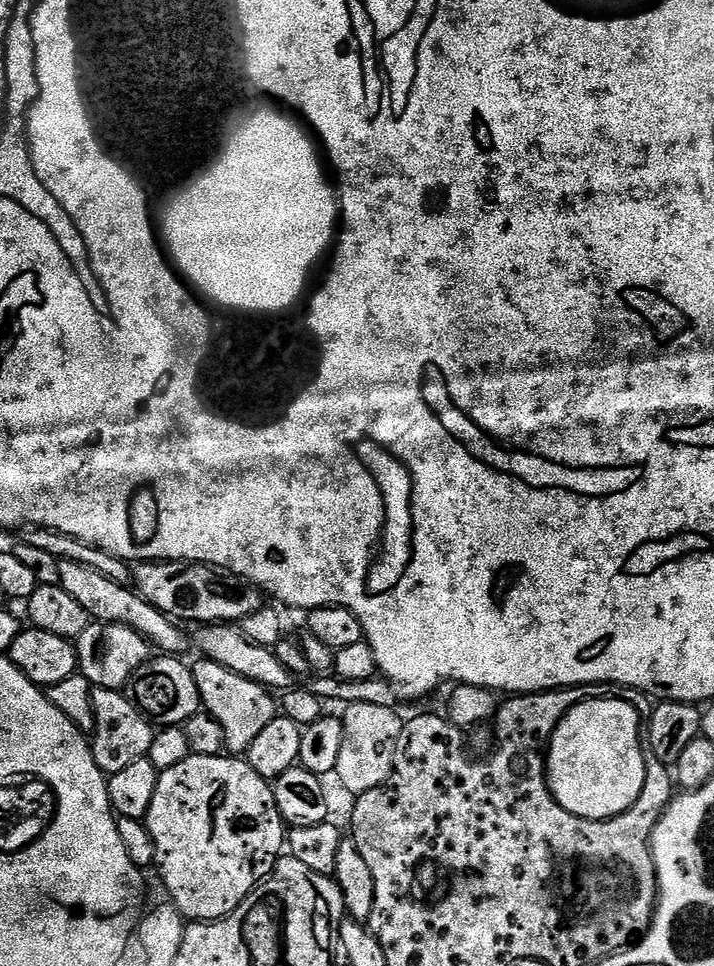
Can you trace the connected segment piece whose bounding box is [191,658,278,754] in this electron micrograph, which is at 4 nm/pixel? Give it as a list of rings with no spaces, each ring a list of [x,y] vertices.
[[[197,659],[197,664],[191,665],[194,674],[194,682],[198,682],[198,692],[200,694],[200,703],[203,711],[209,716],[213,716],[218,722],[220,731],[224,734],[224,747],[229,753],[244,754],[247,753],[250,742],[254,742],[254,738],[258,738],[258,734],[262,734],[262,730],[266,726],[270,726],[270,722],[275,720],[278,715],[278,700],[276,700],[271,691],[264,685],[254,682],[250,678],[242,678],[242,674],[234,674],[234,670],[226,670],[226,666],[218,666],[218,662]]]

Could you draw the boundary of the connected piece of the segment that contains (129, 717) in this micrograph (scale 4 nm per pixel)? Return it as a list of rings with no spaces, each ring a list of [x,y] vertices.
[[[93,688],[94,730],[90,733],[90,743],[94,762],[105,774],[111,774],[147,757],[150,742],[154,742],[154,725],[140,707],[132,701],[131,695],[115,688]]]

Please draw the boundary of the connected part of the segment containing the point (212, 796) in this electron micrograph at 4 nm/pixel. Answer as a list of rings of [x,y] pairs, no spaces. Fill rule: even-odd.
[[[228,754],[218,756],[191,755],[186,758],[186,762],[178,762],[178,766],[170,766],[170,770],[160,773],[158,786],[154,790],[154,799],[150,802],[146,823],[150,830],[150,838],[154,838],[154,846],[156,847],[155,867],[160,868],[160,876],[164,879],[164,888],[168,891],[167,899],[184,915],[185,921],[211,922],[230,915],[276,869],[276,862],[281,859],[286,848],[286,825],[280,816],[272,789],[273,785],[269,781],[263,780],[249,766],[247,759],[233,758]]]

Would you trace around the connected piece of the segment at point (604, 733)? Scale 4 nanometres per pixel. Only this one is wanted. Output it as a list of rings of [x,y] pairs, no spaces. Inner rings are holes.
[[[587,697],[582,703],[575,704],[570,711],[561,719],[555,732],[552,735],[551,742],[548,745],[548,785],[551,793],[564,810],[576,817],[586,818],[587,820],[608,820],[611,817],[620,816],[630,808],[641,796],[642,787],[645,786],[645,758],[644,742],[642,739],[642,716],[639,709],[629,699],[623,697]]]

